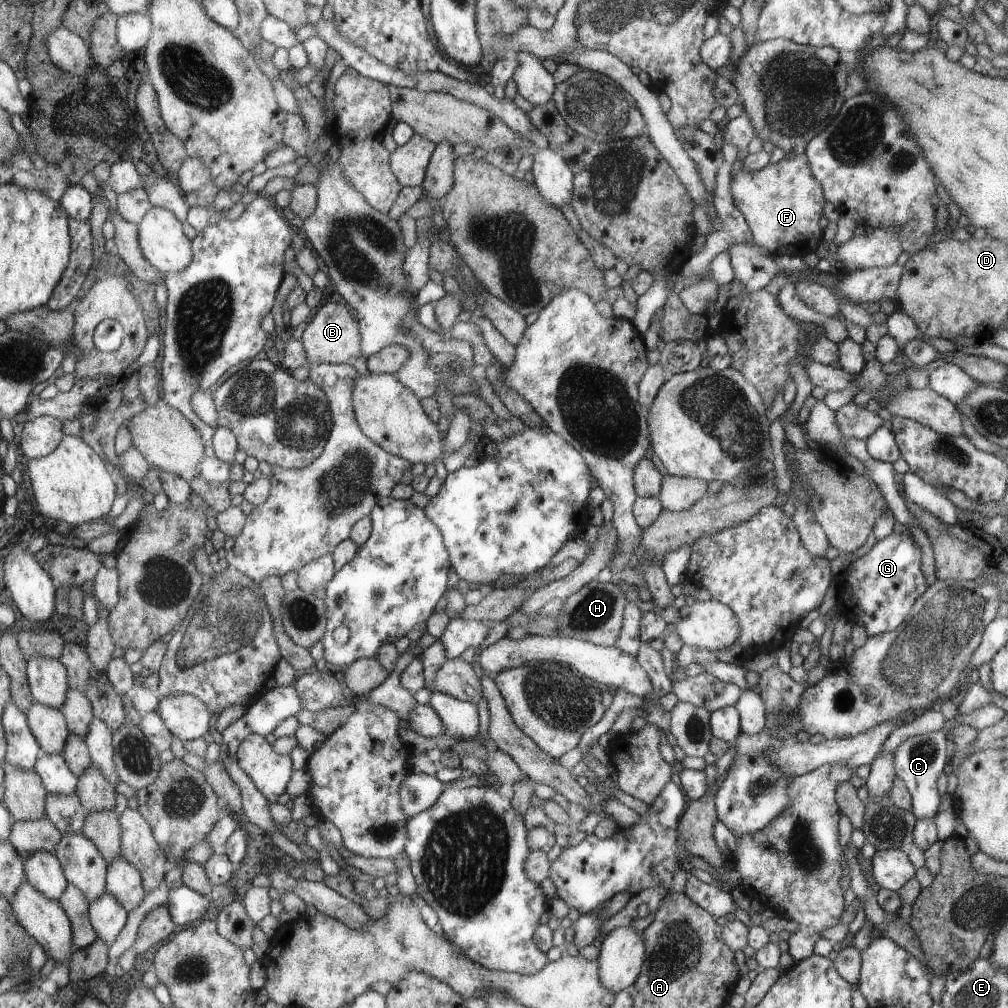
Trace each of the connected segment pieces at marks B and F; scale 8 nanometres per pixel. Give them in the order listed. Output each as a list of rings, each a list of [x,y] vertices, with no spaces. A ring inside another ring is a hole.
[[[326,302],[316,316],[308,322],[308,326],[304,328],[302,336],[304,351],[306,352],[307,362],[328,362],[329,364],[343,364],[352,366],[357,374],[364,376],[368,374],[368,361],[363,353],[363,334],[358,332],[358,324],[354,322],[354,318],[350,316],[350,312],[346,310],[346,306],[336,304],[336,302]]]
[[[788,151],[778,163],[768,164],[756,172],[744,172],[746,168],[742,165],[730,178],[730,194],[736,208],[742,212],[754,242],[770,254],[804,257],[814,253],[818,244],[824,241],[819,220],[826,200],[806,158],[806,152],[794,154]]]

